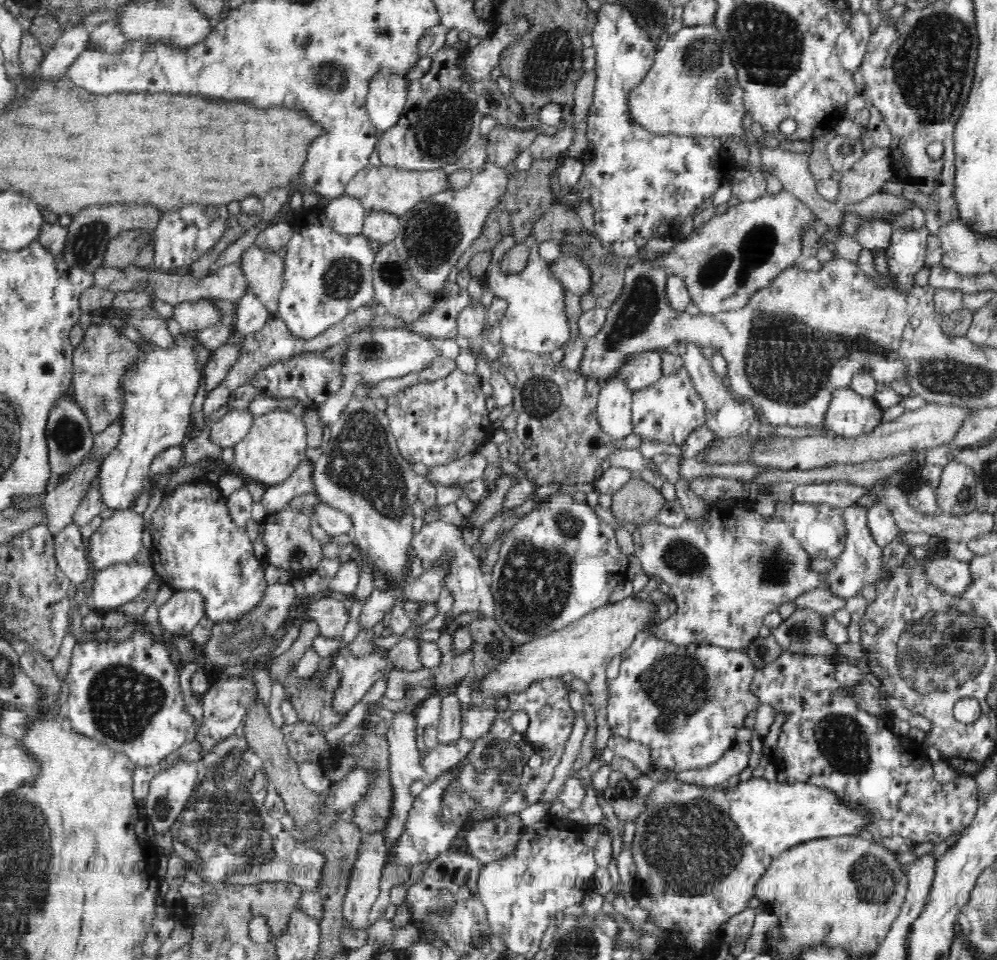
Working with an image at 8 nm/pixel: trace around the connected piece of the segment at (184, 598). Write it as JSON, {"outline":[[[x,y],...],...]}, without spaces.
{"outline":[[[195,590],[173,591],[158,608],[159,624],[170,636],[189,634],[198,620],[205,616],[203,598]]]}

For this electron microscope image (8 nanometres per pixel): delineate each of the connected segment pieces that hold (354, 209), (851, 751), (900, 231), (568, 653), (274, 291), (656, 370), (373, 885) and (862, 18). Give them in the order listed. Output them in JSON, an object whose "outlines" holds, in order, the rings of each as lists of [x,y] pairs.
{"outlines":[[[[346,194],[329,200],[324,210],[332,229],[344,237],[363,235],[368,211],[361,200]]],[[[785,652],[780,656],[778,662],[766,666],[764,670],[756,670],[754,676],[755,686],[753,688],[755,694],[760,696],[762,703],[772,704],[776,708],[776,713],[782,712],[785,717],[782,732],[780,732],[780,736],[778,736],[774,748],[772,748],[770,762],[776,765],[779,771],[786,774],[788,781],[806,781],[818,786],[825,786],[841,794],[846,801],[854,803],[854,805],[862,803],[862,805],[868,805],[874,808],[878,820],[869,830],[874,838],[883,839],[884,837],[894,835],[895,837],[900,836],[915,842],[939,842],[953,834],[960,834],[962,830],[966,829],[966,826],[970,826],[979,808],[976,800],[977,782],[975,777],[970,774],[959,774],[955,779],[948,782],[938,780],[934,774],[932,760],[928,758],[926,746],[923,742],[917,742],[916,740],[912,740],[912,738],[906,738],[906,736],[896,736],[894,730],[892,730],[892,726],[890,726],[890,716],[885,712],[880,716],[872,716],[872,714],[864,712],[864,710],[860,710],[853,698],[848,696],[848,688],[840,688],[838,686],[838,688],[830,688],[828,690],[828,672],[833,673],[833,670],[832,663],[823,656],[800,656],[799,654],[786,654]]],[[[893,227],[886,252],[886,272],[890,288],[898,295],[910,295],[916,286],[916,274],[925,268],[928,230]]],[[[634,597],[626,598],[622,602],[609,603],[592,614],[580,618],[576,622],[565,626],[562,630],[554,631],[548,636],[531,640],[523,645],[514,645],[512,652],[506,658],[487,668],[483,673],[475,676],[468,684],[472,696],[480,696],[485,700],[512,698],[526,693],[534,685],[550,681],[552,678],[561,679],[566,674],[584,681],[590,691],[590,697],[595,709],[597,732],[594,741],[596,756],[602,755],[602,748],[606,748],[612,735],[608,723],[609,685],[606,683],[606,668],[608,664],[621,656],[621,652],[630,646],[634,635],[651,615],[650,601],[640,602]]],[[[251,246],[242,256],[242,264],[250,290],[278,318],[280,299],[287,282],[287,264],[282,256]]],[[[644,351],[630,355],[618,370],[622,379],[633,391],[654,386],[663,377],[663,359],[661,352]]],[[[381,830],[362,833],[360,846],[356,860],[352,863],[352,870],[349,874],[347,893],[343,902],[343,916],[354,928],[366,928],[368,926],[368,915],[370,908],[380,892],[382,872],[385,867],[385,838]]],[[[864,12],[853,14],[850,26],[840,34],[837,40],[837,53],[842,68],[850,74],[860,73],[866,50],[870,42],[868,16]]]]}

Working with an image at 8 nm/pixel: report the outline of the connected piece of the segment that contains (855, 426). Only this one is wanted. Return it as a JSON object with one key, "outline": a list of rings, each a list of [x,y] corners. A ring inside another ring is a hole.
{"outline":[[[852,384],[836,385],[830,391],[822,423],[832,435],[857,437],[879,425],[880,415],[874,397],[858,393]]]}

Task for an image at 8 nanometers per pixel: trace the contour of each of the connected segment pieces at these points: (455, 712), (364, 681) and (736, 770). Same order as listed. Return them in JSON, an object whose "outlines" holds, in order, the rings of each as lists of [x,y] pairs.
{"outlines":[[[[456,694],[443,701],[437,729],[437,741],[440,747],[448,747],[449,744],[463,738],[463,720],[461,704]]],[[[376,648],[371,653],[356,656],[351,652],[338,658],[335,667],[341,672],[341,682],[337,693],[338,710],[350,710],[380,680],[388,681],[394,669],[387,660],[387,650]]],[[[750,741],[736,742],[713,766],[698,771],[672,774],[671,779],[699,787],[723,788],[730,778],[742,774],[749,767],[750,756],[752,756]]]]}

